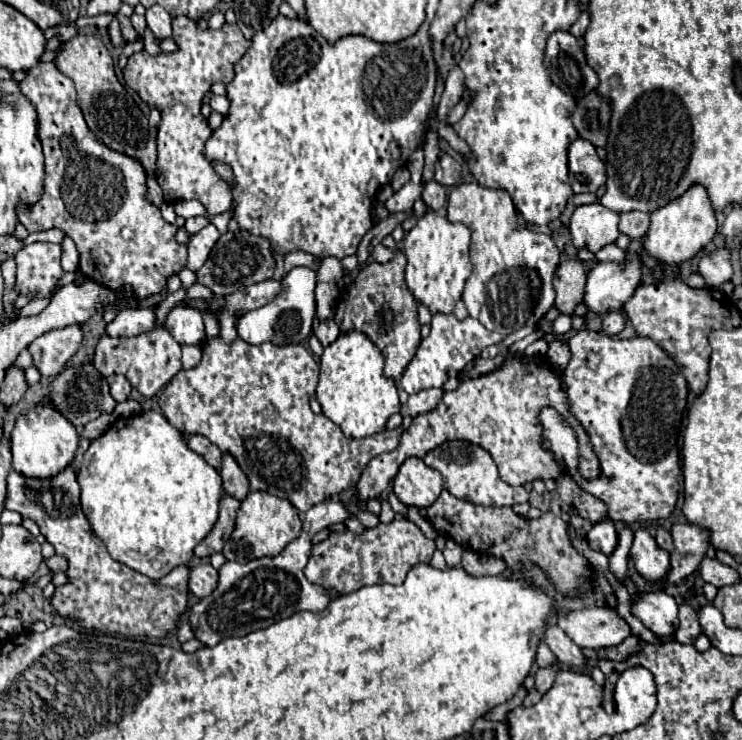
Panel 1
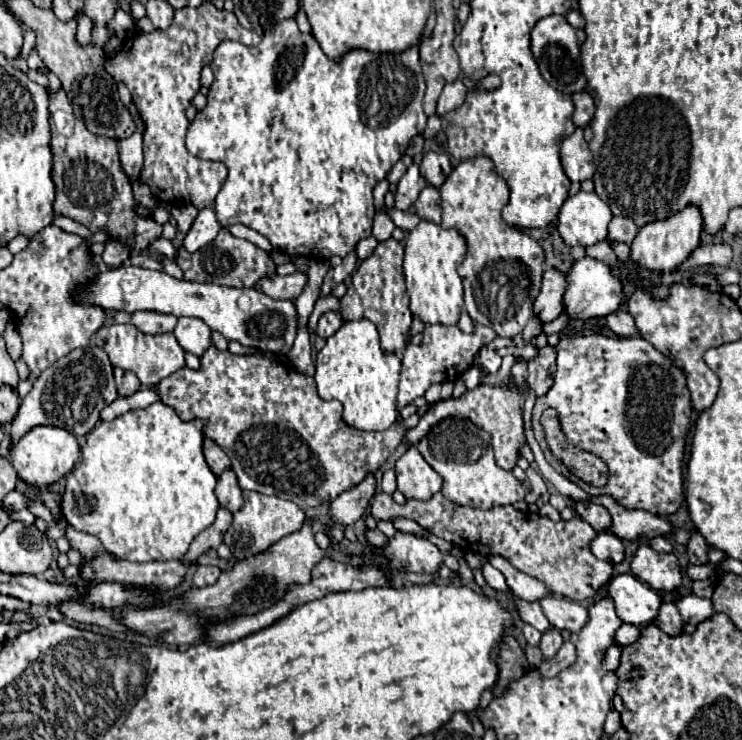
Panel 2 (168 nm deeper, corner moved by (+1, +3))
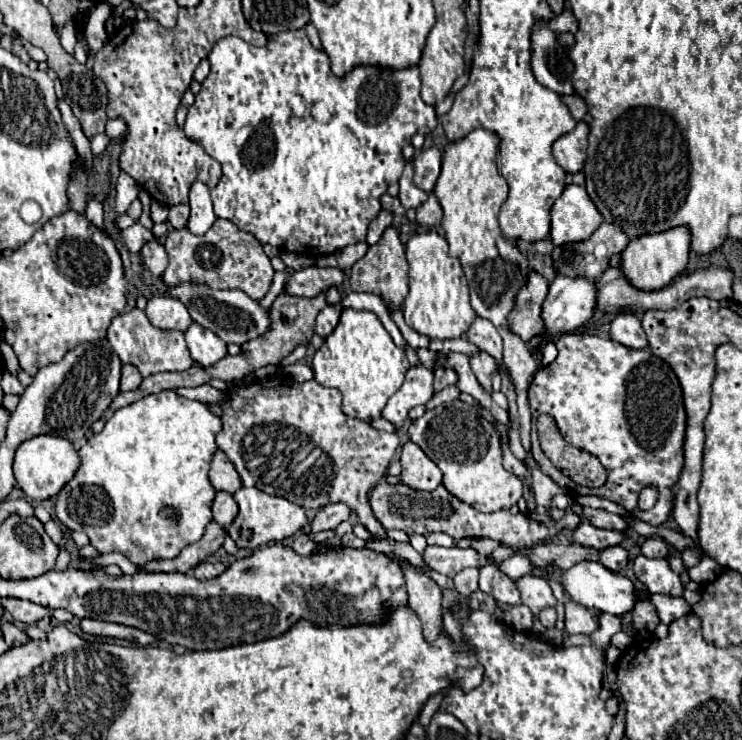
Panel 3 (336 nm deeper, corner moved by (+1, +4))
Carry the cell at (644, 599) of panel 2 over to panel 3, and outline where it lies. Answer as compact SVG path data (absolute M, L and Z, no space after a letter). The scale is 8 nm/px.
M580 561L570 569L560 569L558 565L550 563L544 567L534 567L534 575L556 581L568 595L572 601L588 607L588 609L596 609L596 611L604 611L610 615L624 615L628 613L636 599L634 599L634 585L630 583L630 579L608 571L604 565L596 563L596 561Z

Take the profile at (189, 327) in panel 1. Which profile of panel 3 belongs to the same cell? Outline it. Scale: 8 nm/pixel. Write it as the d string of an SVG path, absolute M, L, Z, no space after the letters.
M192 323L190 329L184 333L186 335L186 343L188 343L188 349L190 349L190 355L196 363L200 361L206 361L206 365L214 365L220 357L228 355L226 351L226 343L210 329L198 325L198 323Z

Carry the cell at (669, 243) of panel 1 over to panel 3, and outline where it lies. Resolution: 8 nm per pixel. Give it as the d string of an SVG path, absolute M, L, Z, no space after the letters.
M674 227L664 233L642 235L632 239L628 247L622 251L620 271L632 283L632 287L640 291L658 291L668 287L678 275L684 273L688 265L688 253L690 253L690 231L686 227Z

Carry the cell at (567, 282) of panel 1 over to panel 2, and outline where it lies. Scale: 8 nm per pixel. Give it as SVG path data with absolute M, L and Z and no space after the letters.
M546 266L542 278L542 290L540 296L536 298L536 314L542 318L542 322L552 322L562 314L564 310L562 300L566 288L568 288L566 274L552 266Z

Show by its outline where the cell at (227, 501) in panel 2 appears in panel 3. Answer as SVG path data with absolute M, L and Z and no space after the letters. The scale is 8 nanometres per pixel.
M220 491L216 493L216 499L214 499L214 505L212 505L212 515L214 515L214 521L224 529L228 531L228 527L232 525L232 521L236 519L238 515L238 505L234 501L232 495Z

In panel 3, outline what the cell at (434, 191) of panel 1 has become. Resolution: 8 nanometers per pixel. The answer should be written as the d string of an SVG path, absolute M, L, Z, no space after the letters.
M434 193L428 195L428 201L416 209L416 219L424 227L436 227L442 221L442 207Z

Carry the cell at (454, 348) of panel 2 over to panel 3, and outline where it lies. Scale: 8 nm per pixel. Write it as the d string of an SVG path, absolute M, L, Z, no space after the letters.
M410 367L406 373L406 381L400 387L400 391L396 391L388 405L382 411L382 417L386 421L390 421L396 427L402 427L404 421L408 419L408 411L416 405L424 405L432 399L434 395L434 387L432 387L432 371L428 371L426 367Z

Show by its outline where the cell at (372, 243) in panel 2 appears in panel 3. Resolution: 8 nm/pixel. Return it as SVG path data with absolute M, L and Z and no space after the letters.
M356 243L356 245L348 245L340 251L336 251L336 261L338 261L338 267L348 271L352 267L352 263L356 263L358 259L362 259L368 251L368 243Z

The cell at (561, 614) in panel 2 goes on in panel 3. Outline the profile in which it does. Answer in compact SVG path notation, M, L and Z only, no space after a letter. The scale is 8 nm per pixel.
M528 573L528 575L520 577L518 581L514 581L514 585L516 585L518 593L520 593L522 603L528 605L532 609L532 613L534 613L534 627L532 627L532 631L538 633L538 635L542 635L546 629L540 625L538 613L544 607L556 607L556 599L552 595L552 589L550 589L548 581L542 579L542 577L536 577L532 573Z

